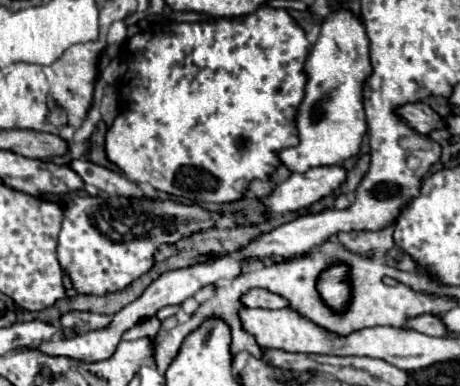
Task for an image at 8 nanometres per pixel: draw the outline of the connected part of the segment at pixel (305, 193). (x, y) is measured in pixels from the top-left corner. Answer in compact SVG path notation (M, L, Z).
M342 165L316 167L306 173L292 173L284 183L276 185L274 191L262 199L268 215L280 215L284 211L304 209L322 197L330 195L346 179Z

